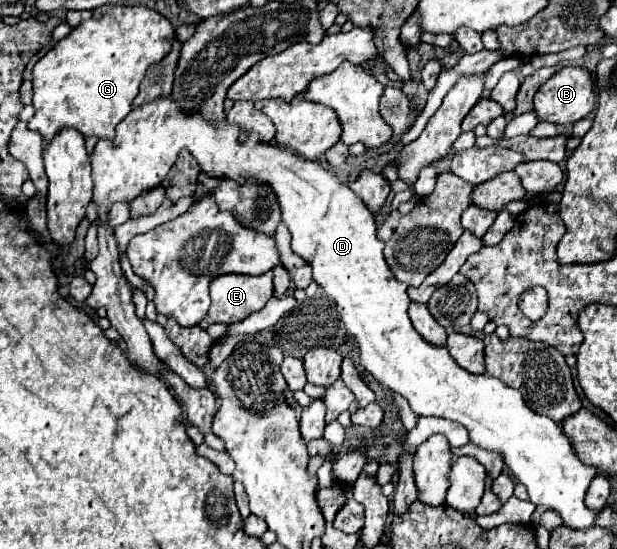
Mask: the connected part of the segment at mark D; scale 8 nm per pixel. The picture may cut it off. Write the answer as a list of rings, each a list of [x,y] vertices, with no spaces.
[[[169,97],[133,109],[115,127],[115,137],[99,139],[91,153],[95,181],[93,203],[97,209],[109,209],[119,201],[129,203],[141,193],[155,189],[183,147],[191,151],[211,177],[225,175],[235,181],[251,177],[269,183],[279,197],[283,223],[293,235],[293,251],[313,267],[313,281],[335,301],[345,329],[359,345],[363,369],[379,383],[403,395],[417,415],[457,421],[467,427],[471,443],[503,455],[511,475],[527,487],[529,501],[557,511],[565,527],[595,527],[601,511],[589,509],[585,495],[597,471],[577,459],[571,443],[563,437],[561,425],[531,411],[519,391],[495,377],[461,369],[449,355],[445,343],[433,345],[423,341],[409,323],[407,285],[391,277],[383,257],[383,241],[377,239],[375,219],[349,185],[341,185],[339,179],[317,161],[307,161],[289,149],[263,143],[255,133],[241,143],[239,133],[239,127],[227,123],[213,127],[197,115],[185,115]]]

